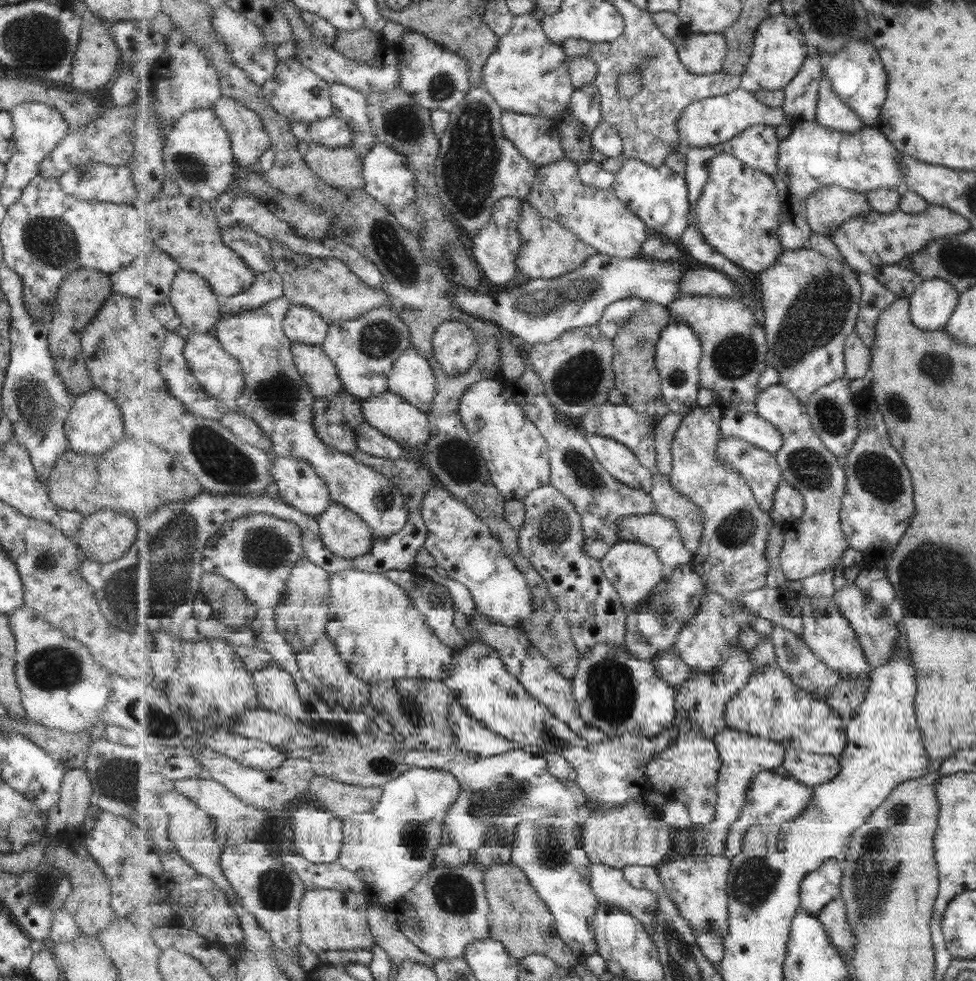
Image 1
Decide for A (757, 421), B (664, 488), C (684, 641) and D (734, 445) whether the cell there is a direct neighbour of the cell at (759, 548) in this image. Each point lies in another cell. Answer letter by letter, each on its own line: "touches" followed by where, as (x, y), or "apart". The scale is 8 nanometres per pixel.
A: touches (721, 422)
B: touches (697, 507)
C: touches (723, 596)
D: touches (741, 474)

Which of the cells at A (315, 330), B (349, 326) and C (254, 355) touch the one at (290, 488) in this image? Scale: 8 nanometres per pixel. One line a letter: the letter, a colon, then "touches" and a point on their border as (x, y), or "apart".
A: apart
B: apart
C: touches (312, 467)

